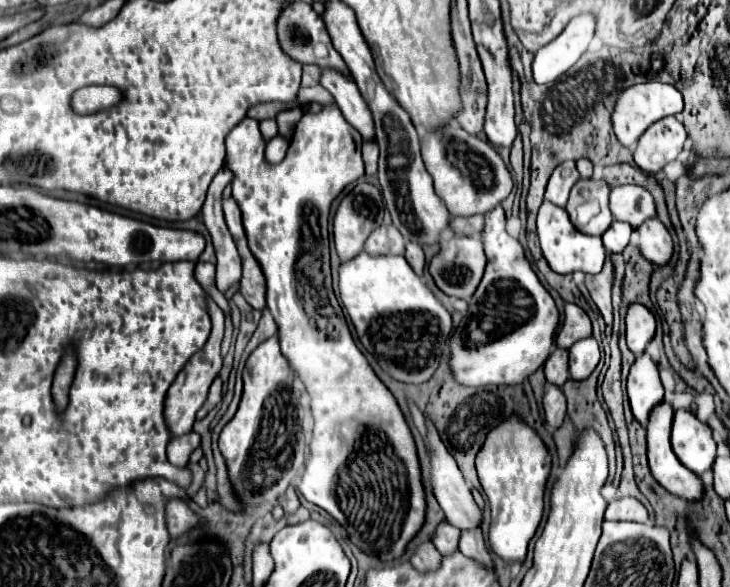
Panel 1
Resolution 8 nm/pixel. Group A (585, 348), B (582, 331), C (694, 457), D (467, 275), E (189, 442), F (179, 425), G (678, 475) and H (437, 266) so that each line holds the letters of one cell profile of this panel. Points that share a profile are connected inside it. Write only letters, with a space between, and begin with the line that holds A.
A
B
C
D H
E
F
G

